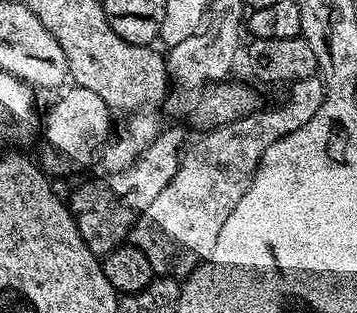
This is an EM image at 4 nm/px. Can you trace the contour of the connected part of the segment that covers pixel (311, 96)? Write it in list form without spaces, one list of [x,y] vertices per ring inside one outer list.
[[[321,78],[301,79],[289,84],[288,91],[290,100],[279,107],[263,106],[236,121],[207,130],[203,134],[206,136],[196,140],[194,148],[192,143],[183,154],[176,177],[172,177],[152,205],[140,213],[128,239],[148,257],[155,276],[185,277],[195,271],[212,249],[216,249],[216,237],[220,237],[220,229],[224,229],[224,221],[228,221],[240,197],[248,193],[248,185],[252,185],[268,145],[276,145],[280,137],[296,133],[300,125],[308,125],[308,121],[316,117],[324,94]]]

